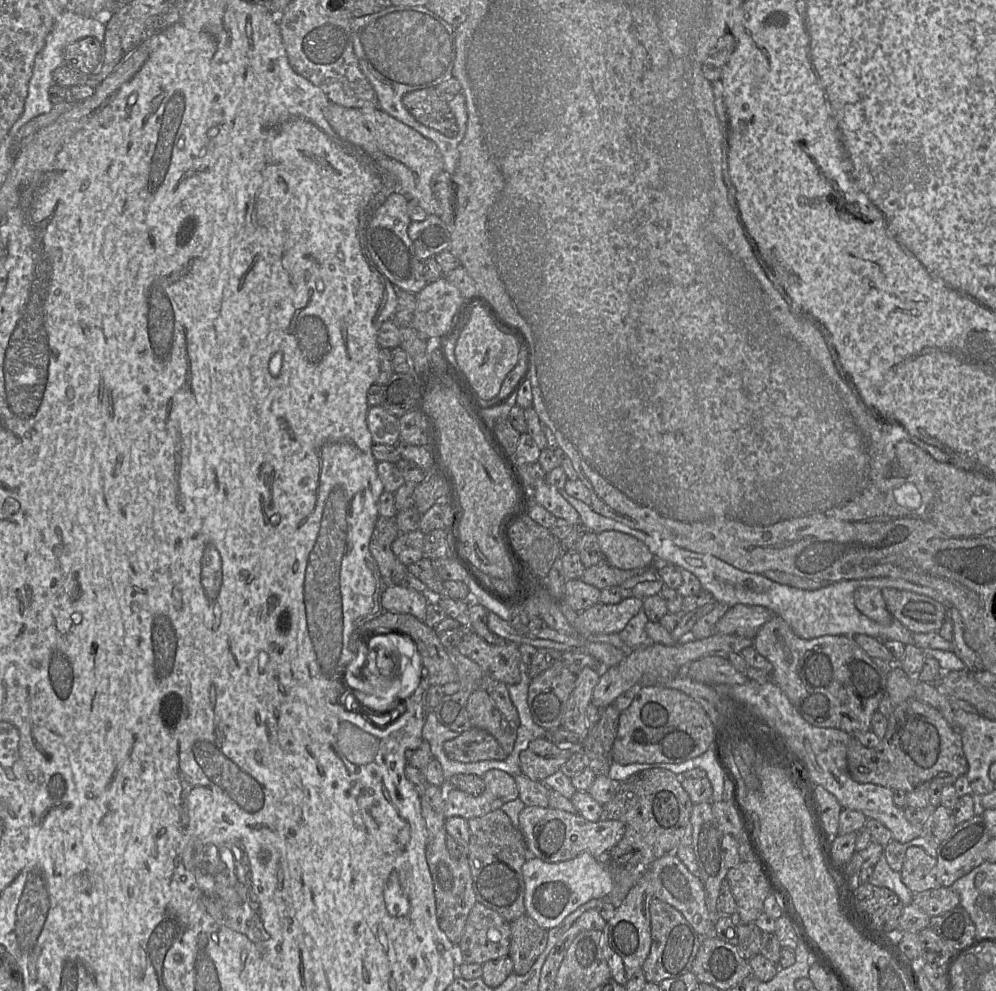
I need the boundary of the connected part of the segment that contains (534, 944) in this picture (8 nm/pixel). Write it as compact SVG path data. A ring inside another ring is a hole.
M527 914L510 922L511 941L508 956L513 962L513 972L526 974L544 951L548 930L540 927Z

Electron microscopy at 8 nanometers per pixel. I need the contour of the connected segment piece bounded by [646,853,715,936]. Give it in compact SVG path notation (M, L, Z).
M667 853L654 860L649 869L654 897L677 909L701 936L714 933L715 917L711 916L705 903L705 891L699 877L694 876L675 853Z

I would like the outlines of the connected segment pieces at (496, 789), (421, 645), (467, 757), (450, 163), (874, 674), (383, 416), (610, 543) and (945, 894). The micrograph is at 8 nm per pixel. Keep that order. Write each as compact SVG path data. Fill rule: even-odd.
M498 769L488 770L483 776L485 789L478 796L457 788L447 788L444 816L463 817L466 820L483 816L518 798L518 787L512 776Z
M383 611L379 616L361 624L350 636L350 649L354 652L354 657L362 644L368 644L368 641L372 637L375 637L375 631L379 627L395 628L413 639L420 653L422 664L428 670L427 677L425 678L427 678L429 685L439 685L442 687L447 683L458 681L456 669L452 664L445 647L441 644L438 634L423 621L420 621L415 616L407 613Z
M471 728L446 741L443 750L449 759L463 763L503 761L507 757L497 740L480 728Z
M424 5L390 6L373 14L354 18L351 21L351 31L354 51L359 66L376 92L379 103L378 108L413 128L427 139L432 140L437 145L443 157L444 171L452 175L457 168L460 157L458 146L467 131L468 114L464 94L461 91L461 93L456 95L454 99L448 103L458 126L458 132L455 137L447 137L419 123L405 108L402 98L408 92L428 87L436 87L440 83L453 77L452 70L456 58L455 28Z
M774 615L759 629L753 646L773 665L771 681L785 693L793 707L809 724L819 728L836 728L850 735L871 730L872 716L886 694L888 670L879 667L853 637L825 635L802 639L783 618Z
M381 405L369 407L367 426L373 444L397 445L400 441L399 418Z
M603 531L597 540L604 558L620 570L647 569L656 559L649 548L637 538L618 531Z
M939 887L913 893L912 903L929 917L934 917L959 906L960 896L951 887Z

